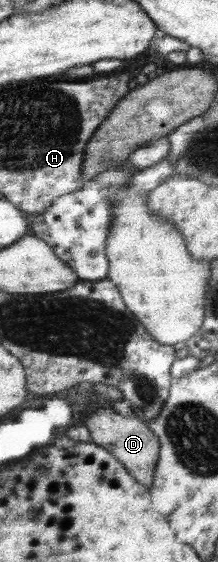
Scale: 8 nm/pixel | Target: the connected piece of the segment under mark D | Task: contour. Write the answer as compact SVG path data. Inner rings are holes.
M89 406L89 410L83 413L87 413L82 424L88 429L90 442L112 453L124 468L136 480L141 480L141 484L145 484L145 488L148 489L153 481L160 445L152 430L143 421L139 422L139 419L135 419L133 415L122 416L108 406Z

